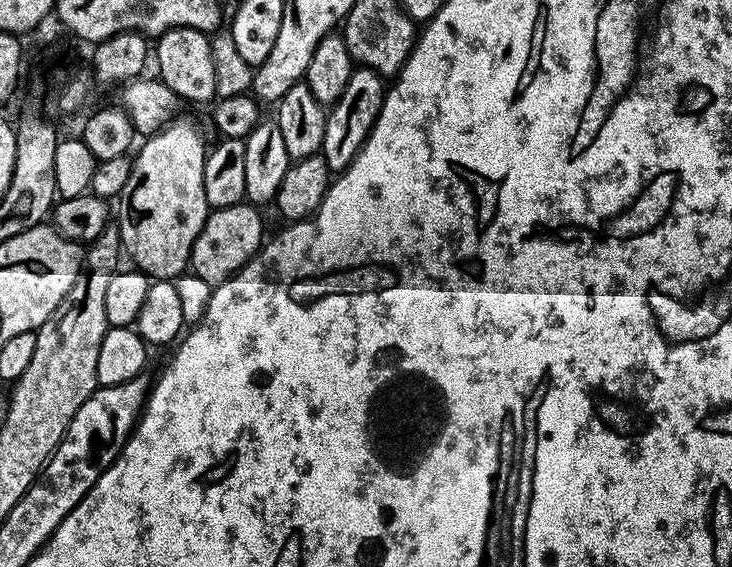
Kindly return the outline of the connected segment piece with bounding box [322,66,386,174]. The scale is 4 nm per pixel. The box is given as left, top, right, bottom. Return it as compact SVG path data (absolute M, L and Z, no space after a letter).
M360 66L353 71L346 90L342 90L342 98L338 98L335 104L327 109L322 155L333 173L346 171L352 165L352 159L360 153L360 148L371 134L372 127L382 110L385 91L386 84L380 73L372 68Z

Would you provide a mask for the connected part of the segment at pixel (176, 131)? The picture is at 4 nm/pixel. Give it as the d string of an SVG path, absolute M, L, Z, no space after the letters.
M173 119L159 132L143 141L140 153L132 160L132 169L126 179L124 191L118 197L120 203L120 242L123 251L133 260L135 267L149 277L172 280L189 267L192 247L209 214L204 185L204 157L206 147L196 124L192 120Z

